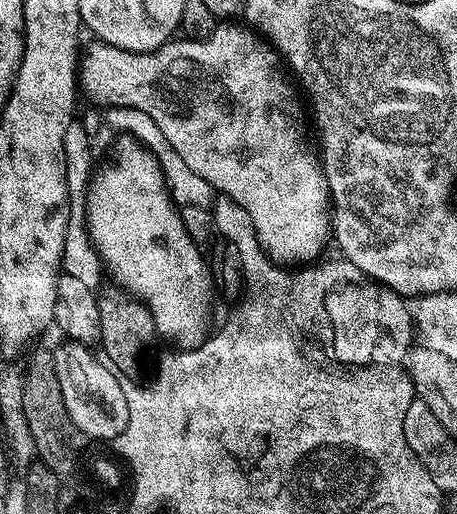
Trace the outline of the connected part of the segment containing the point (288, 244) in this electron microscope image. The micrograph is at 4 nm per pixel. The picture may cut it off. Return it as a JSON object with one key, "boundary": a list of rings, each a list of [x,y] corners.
{"boundary":[[[236,22],[221,23],[205,40],[190,40],[176,38],[162,45],[154,52],[130,52],[115,48],[109,44],[92,42],[82,52],[82,67],[78,72],[78,84],[96,100],[101,100],[104,106],[132,107],[145,111],[154,120],[155,125],[162,130],[170,146],[178,152],[179,157],[194,170],[195,174],[204,178],[209,186],[221,196],[229,196],[238,206],[246,210],[252,219],[254,230],[260,239],[264,251],[276,262],[282,260],[312,260],[324,248],[324,243],[330,240],[330,201],[328,199],[328,183],[324,177],[323,167],[317,153],[308,149],[308,140],[304,137],[304,128],[300,125],[300,108],[292,104],[292,88],[284,81],[284,76],[279,72],[282,61],[275,48],[267,39],[258,39],[255,31],[247,27],[239,28]]]}

